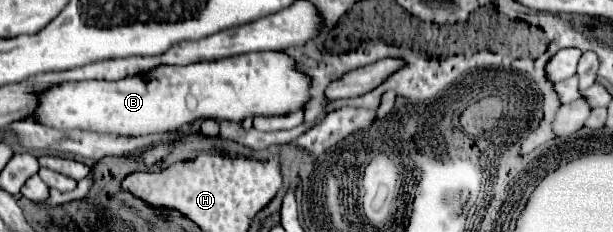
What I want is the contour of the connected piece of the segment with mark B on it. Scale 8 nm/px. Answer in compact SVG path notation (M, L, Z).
M253 52L241 54L239 58L225 58L221 62L199 62L195 66L159 66L147 74L139 74L133 78L123 78L121 82L67 82L57 90L49 90L45 102L35 112L39 122L45 122L59 130L81 128L81 130L97 130L125 136L139 136L151 132L167 132L175 130L191 120L205 118L223 118L223 120L245 120L249 116L281 116L295 112L305 106L309 100L311 78L293 70L293 62L285 58L283 52Z

